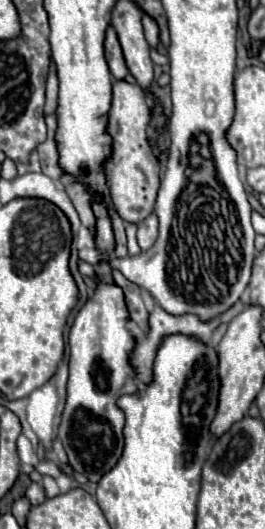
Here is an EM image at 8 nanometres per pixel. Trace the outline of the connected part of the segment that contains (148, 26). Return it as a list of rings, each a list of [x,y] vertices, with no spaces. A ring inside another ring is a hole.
[[[142,16],[142,26],[144,26],[144,34],[146,34],[146,40],[148,44],[154,48],[158,44],[158,24],[150,18],[150,16]]]

